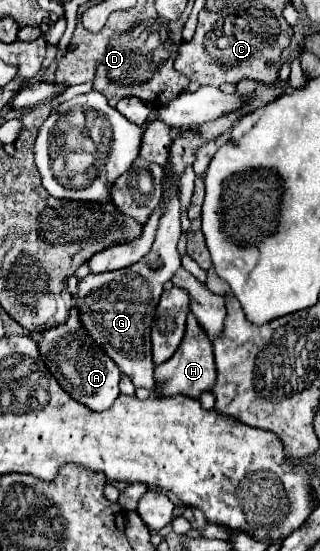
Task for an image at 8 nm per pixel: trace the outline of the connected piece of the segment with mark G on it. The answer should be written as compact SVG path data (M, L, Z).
M172 189L170 199L162 203L162 217L156 231L152 249L138 265L130 265L124 271L108 271L102 275L86 275L78 283L76 307L82 315L84 327L90 331L90 337L100 343L106 353L114 359L124 375L128 375L134 387L144 387L154 391L154 361L150 351L150 327L154 319L154 309L162 295L162 285L172 279L180 267L180 255L176 243L180 239L180 201L178 193Z

